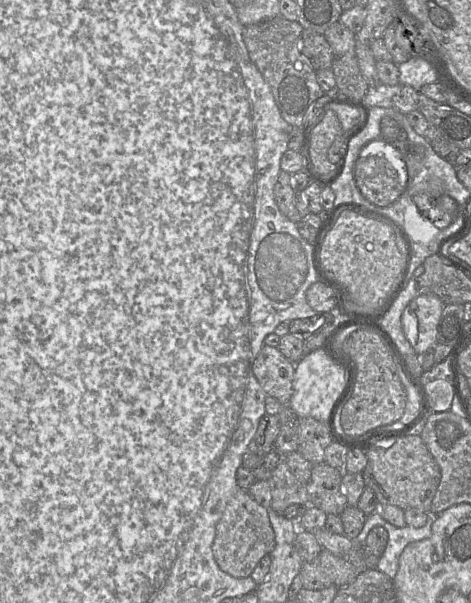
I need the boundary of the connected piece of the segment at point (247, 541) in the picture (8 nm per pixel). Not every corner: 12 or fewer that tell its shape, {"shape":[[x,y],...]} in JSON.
{"shape":[[238,489],[216,526],[220,570],[251,576],[275,546],[267,509]]}

